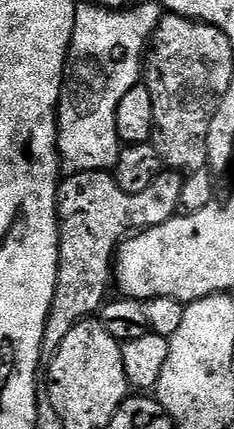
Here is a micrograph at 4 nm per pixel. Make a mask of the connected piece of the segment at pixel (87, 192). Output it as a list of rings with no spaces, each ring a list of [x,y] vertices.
[[[165,169],[142,192],[127,194],[118,188],[115,177],[102,170],[87,170],[77,174],[68,174],[61,181],[56,192],[56,221],[60,224],[60,251],[58,252],[58,272],[56,273],[56,287],[54,300],[50,304],[50,312],[44,329],[44,341],[48,344],[61,342],[66,337],[66,332],[74,324],[91,318],[104,305],[108,294],[108,282],[114,278],[114,259],[121,241],[133,232],[157,226],[166,220],[177,217],[180,210],[180,197],[184,187],[185,175],[183,173]]]

